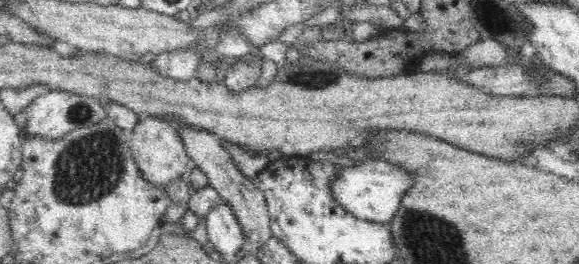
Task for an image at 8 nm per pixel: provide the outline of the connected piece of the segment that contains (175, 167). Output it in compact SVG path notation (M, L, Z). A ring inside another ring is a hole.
M149 117L145 121L139 121L134 130L129 133L129 137L134 162L150 185L166 187L170 182L182 178L186 168L188 168L190 157L183 145L181 136L168 120Z

